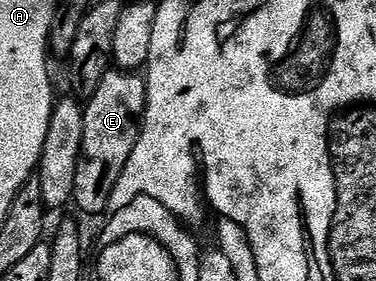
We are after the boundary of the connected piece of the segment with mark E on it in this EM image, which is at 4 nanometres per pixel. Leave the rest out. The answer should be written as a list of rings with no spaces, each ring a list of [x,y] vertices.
[[[109,70],[101,78],[97,90],[85,102],[83,117],[85,118],[85,138],[81,138],[81,154],[77,162],[77,178],[75,179],[74,207],[79,207],[87,216],[102,217],[107,212],[113,190],[129,162],[129,154],[133,154],[133,146],[137,146],[139,130],[143,122],[143,111],[147,109],[147,82],[142,75],[134,72]]]

